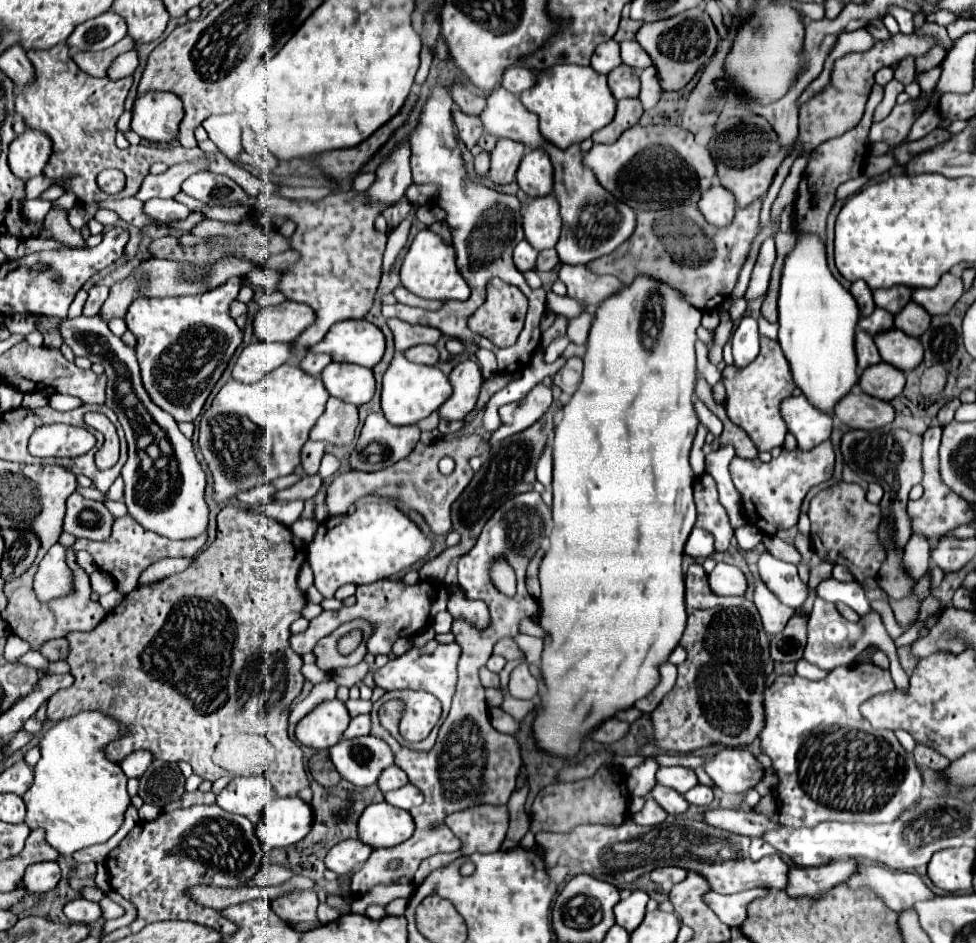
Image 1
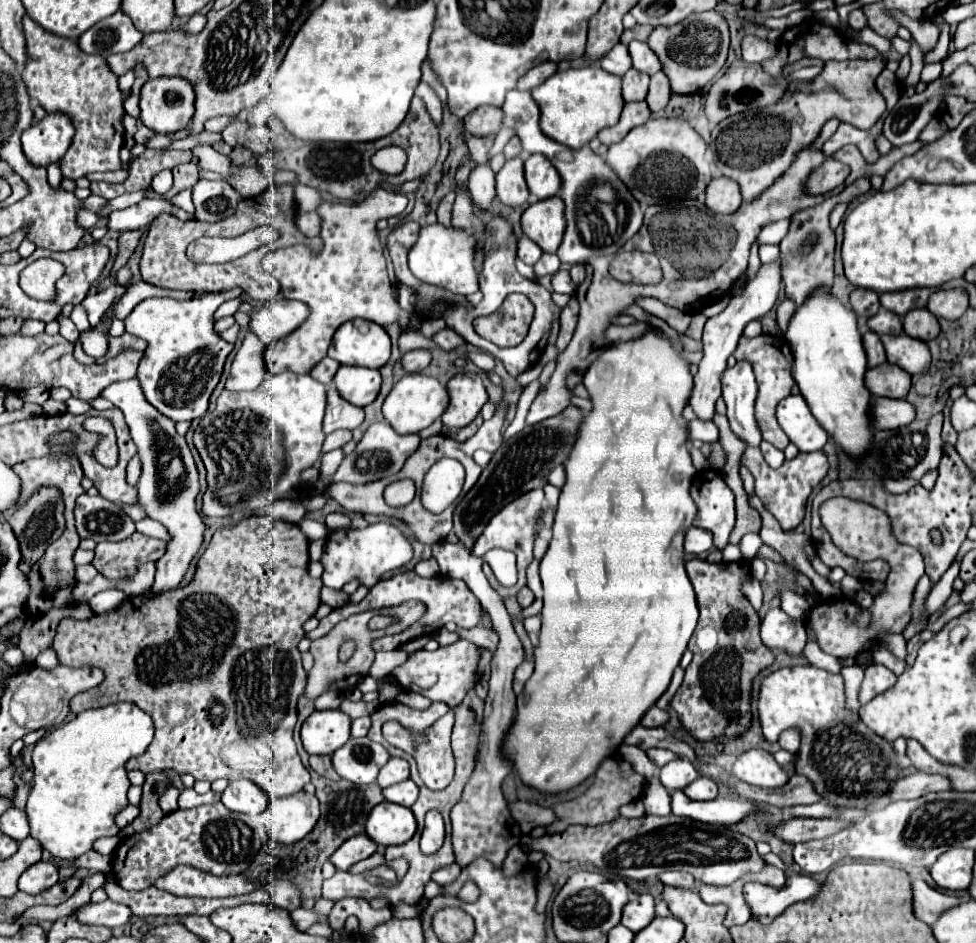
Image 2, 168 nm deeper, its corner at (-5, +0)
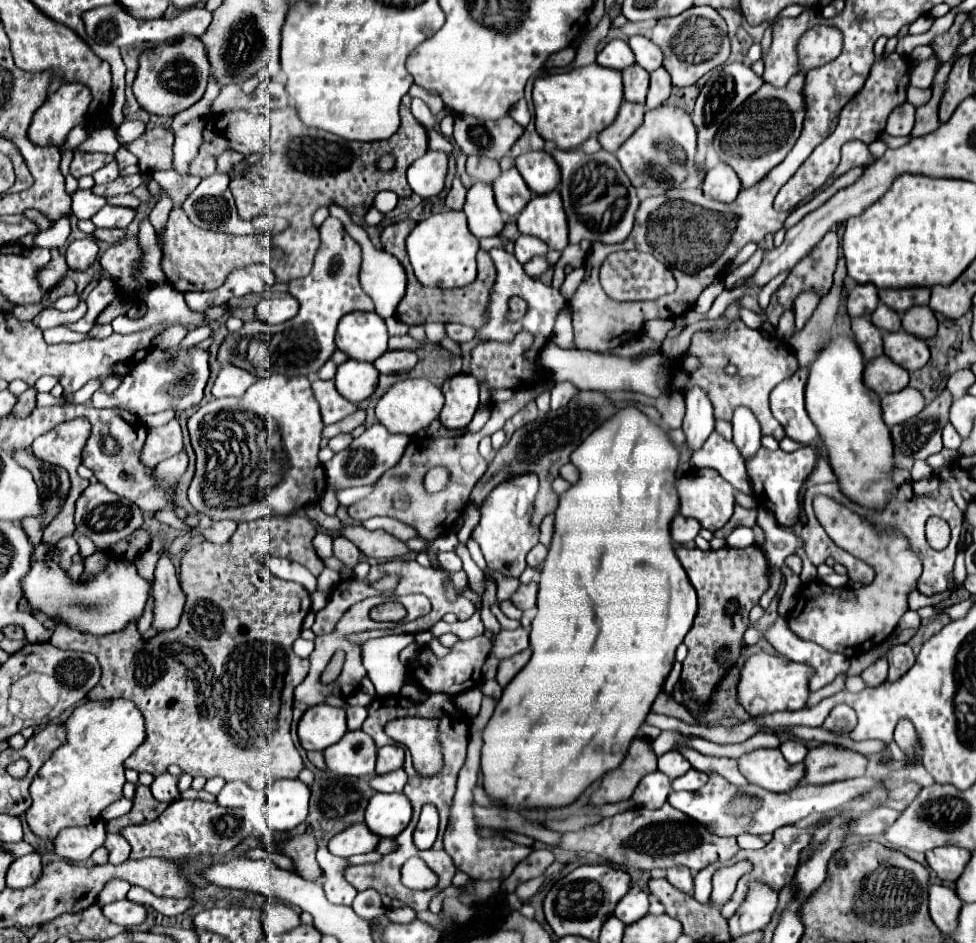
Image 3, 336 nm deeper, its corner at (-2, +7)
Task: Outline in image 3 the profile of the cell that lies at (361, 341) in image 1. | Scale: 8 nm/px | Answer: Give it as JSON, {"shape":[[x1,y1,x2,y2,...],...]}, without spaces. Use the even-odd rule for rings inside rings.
{"shape":[[352,312,342,316,336,332,338,350,348,358,374,362,388,350,388,332,376,312]]}

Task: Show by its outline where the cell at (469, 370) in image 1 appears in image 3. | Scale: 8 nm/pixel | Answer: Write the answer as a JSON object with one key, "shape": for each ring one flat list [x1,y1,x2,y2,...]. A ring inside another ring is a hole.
{"shape":[[456,374,442,386,446,398,440,422,448,430,466,428,478,408,478,384,472,374]]}

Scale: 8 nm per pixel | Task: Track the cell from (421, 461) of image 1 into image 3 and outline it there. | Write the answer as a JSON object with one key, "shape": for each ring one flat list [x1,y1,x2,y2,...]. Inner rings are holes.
{"shape":[[520,388,514,392,512,400,496,402,488,424,476,434,462,434,456,438,436,438,436,440,430,440,430,438,412,440,410,446,406,448,402,460,374,484,374,492,368,498,364,498,348,508,350,518,354,518,358,522,364,522,372,516,398,518,398,520,414,526,416,532,428,540,436,540,438,536,450,532,450,528,456,524,456,518,464,510,474,484,482,478,482,474,486,472,486,466,488,466,486,460,478,454,478,442,486,434,500,430,508,418,512,418,518,410,522,410,534,398,536,398,534,388],[436,466,442,466,450,472,450,482,446,484,446,488,440,494,428,494,424,490,424,476,430,468,436,468]]}

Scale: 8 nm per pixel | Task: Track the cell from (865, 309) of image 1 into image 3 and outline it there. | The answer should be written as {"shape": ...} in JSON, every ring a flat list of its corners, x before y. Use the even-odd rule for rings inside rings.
{"shape":[[858,284,850,290,848,296,848,314,856,316,870,316,878,306,878,288,874,284]]}

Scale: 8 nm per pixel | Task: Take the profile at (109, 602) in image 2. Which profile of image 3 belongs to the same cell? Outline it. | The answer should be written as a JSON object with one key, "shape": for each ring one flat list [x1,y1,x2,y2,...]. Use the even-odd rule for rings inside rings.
{"shape":[[110,558,106,568,94,574,90,580,74,580,60,564,54,560,34,562,30,572,22,578,22,598,26,600,26,608,30,612,40,612,56,624,66,624,70,628,78,628,80,632,88,632,94,636,104,636,112,632,124,630,130,622,140,620,144,614,146,602,152,594,152,582,138,574,134,562,124,558]]}

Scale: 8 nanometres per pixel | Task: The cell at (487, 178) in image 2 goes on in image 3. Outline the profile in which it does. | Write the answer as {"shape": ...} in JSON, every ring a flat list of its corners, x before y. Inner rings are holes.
{"shape":[[472,184,466,196,464,214,468,216,468,228,476,238,498,236,504,228,502,214,494,204,494,192,488,184]]}

